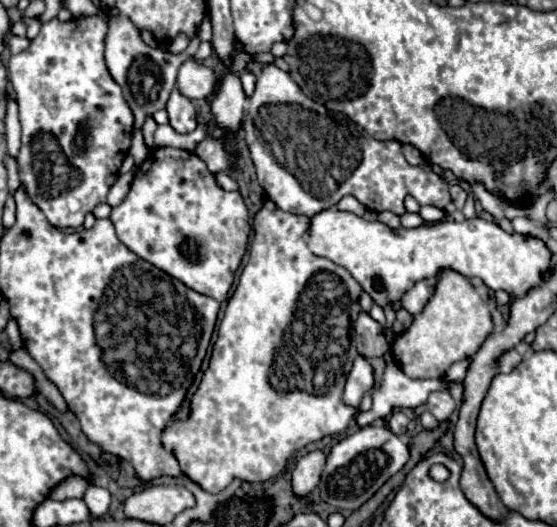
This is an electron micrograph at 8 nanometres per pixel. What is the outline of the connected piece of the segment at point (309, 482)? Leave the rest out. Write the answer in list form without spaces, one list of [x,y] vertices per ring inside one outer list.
[[[315,449],[315,451],[305,453],[293,469],[293,479],[291,479],[293,495],[307,497],[319,485],[323,467],[325,467],[325,453],[323,451]]]

